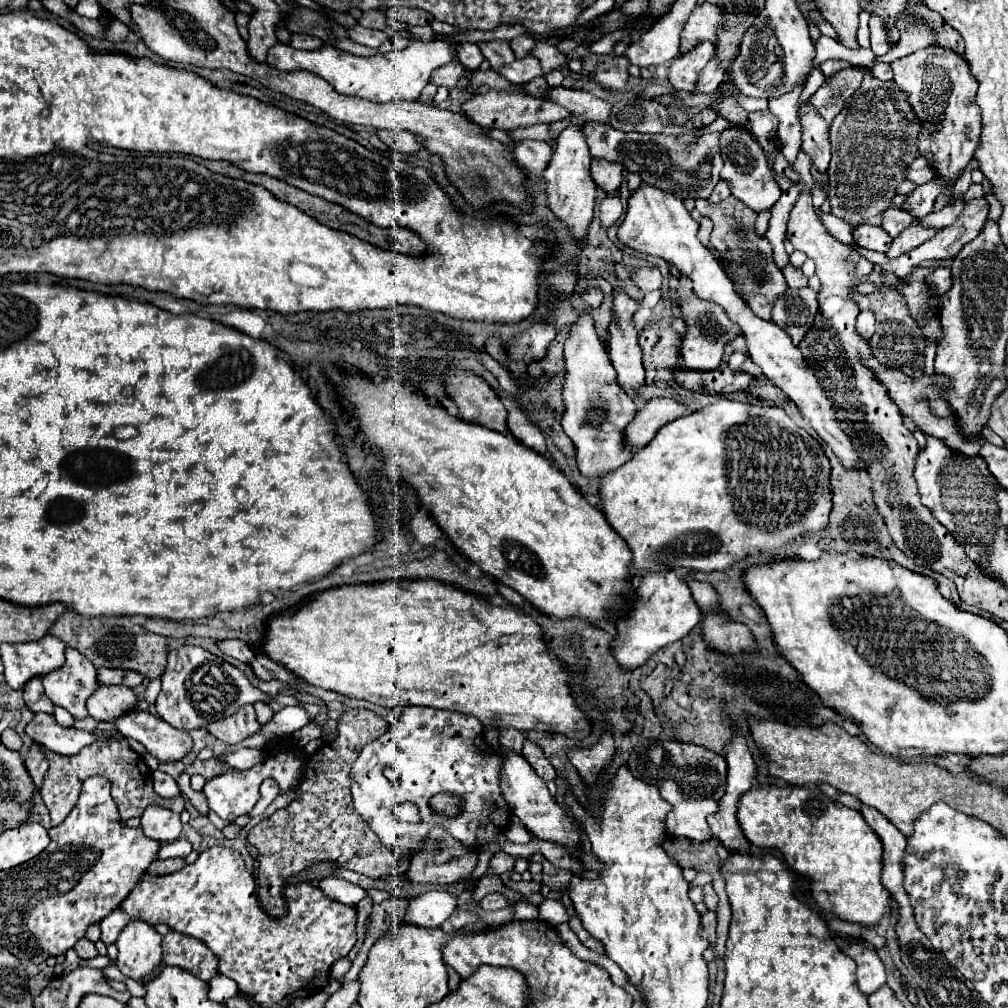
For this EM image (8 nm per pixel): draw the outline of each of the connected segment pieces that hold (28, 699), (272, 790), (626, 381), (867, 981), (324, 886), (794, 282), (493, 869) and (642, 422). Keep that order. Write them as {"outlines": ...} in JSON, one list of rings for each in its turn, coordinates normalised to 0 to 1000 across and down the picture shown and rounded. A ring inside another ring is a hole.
{"outlines":[[[[30,674],[28,682],[24,682],[24,697],[32,707],[54,707],[52,695],[44,689],[42,674]]],[[[269,772],[264,773],[258,781],[259,792],[248,806],[248,810],[252,811],[260,808],[268,797],[275,791],[277,786],[278,784],[274,775]]],[[[609,289],[609,305],[605,318],[605,356],[613,370],[615,384],[629,392],[631,386],[639,382],[639,364],[637,350],[633,342],[633,328],[629,322],[629,311],[633,309],[633,301],[625,297],[619,289]]],[[[841,938],[835,941],[851,957],[851,979],[855,985],[863,987],[879,975],[879,963],[867,941],[859,938]]],[[[323,870],[317,874],[317,882],[331,894],[341,896],[341,898],[349,898],[353,900],[357,892],[363,890],[363,884],[351,876],[345,876],[341,872],[335,870]]],[[[782,263],[778,267],[778,275],[780,275],[780,281],[784,287],[794,287],[794,285],[800,285],[802,283],[802,277],[796,273],[794,267],[788,267],[786,263]]],[[[492,846],[486,854],[486,860],[482,862],[482,868],[498,868],[502,864],[508,864],[510,856],[512,856],[510,850],[506,850],[502,846]]],[[[661,394],[645,396],[637,406],[633,406],[631,416],[627,416],[627,420],[623,420],[623,426],[619,426],[619,439],[627,447],[637,445],[649,436],[649,432],[653,430],[655,424],[659,424],[661,420],[667,420],[669,416],[675,416],[683,410],[687,410],[687,408],[669,396],[661,396]]]]}

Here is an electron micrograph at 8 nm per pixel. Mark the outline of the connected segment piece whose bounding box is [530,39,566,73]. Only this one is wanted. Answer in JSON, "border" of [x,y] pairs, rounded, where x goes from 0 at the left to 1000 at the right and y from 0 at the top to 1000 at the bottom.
{"border":[[[534,39],[526,53],[530,53],[536,59],[540,72],[544,72],[548,68],[554,68],[556,64],[562,63],[562,59],[556,55],[556,51],[550,45],[546,45],[544,41],[540,41],[540,39]]]}

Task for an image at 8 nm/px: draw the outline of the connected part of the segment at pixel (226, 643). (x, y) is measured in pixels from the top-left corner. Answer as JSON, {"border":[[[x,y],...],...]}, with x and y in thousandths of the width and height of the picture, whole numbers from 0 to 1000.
{"border":[[[222,634],[222,636],[216,636],[216,644],[226,650],[226,652],[232,652],[232,654],[238,654],[242,658],[246,658],[250,652],[252,652],[252,646],[248,640],[244,640],[242,636],[238,634]]]}

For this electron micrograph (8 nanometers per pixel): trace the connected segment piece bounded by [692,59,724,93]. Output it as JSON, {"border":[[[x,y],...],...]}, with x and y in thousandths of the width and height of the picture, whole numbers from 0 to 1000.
{"border":[[[704,59],[702,64],[694,72],[694,78],[690,82],[690,90],[687,90],[687,92],[706,92],[716,82],[716,78],[718,78],[718,68],[714,68],[710,64],[710,61]]]}

